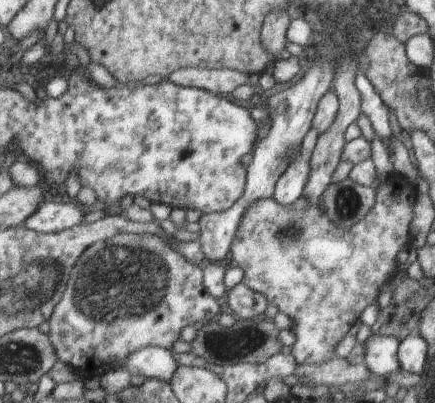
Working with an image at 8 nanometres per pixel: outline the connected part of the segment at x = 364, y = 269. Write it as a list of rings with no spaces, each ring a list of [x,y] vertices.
[[[395,175],[383,182],[383,186],[377,186],[373,208],[357,226],[351,228],[337,228],[318,204],[297,208],[295,202],[293,206],[283,206],[271,197],[256,199],[245,210],[233,238],[230,256],[233,264],[244,272],[242,282],[263,294],[268,304],[274,304],[279,312],[291,318],[290,328],[295,332],[291,354],[297,363],[320,364],[335,357],[335,346],[349,332],[351,324],[359,320],[367,306],[377,303],[383,286],[387,286],[397,270],[397,254],[407,250],[411,243],[409,226],[415,202],[413,185]]]

